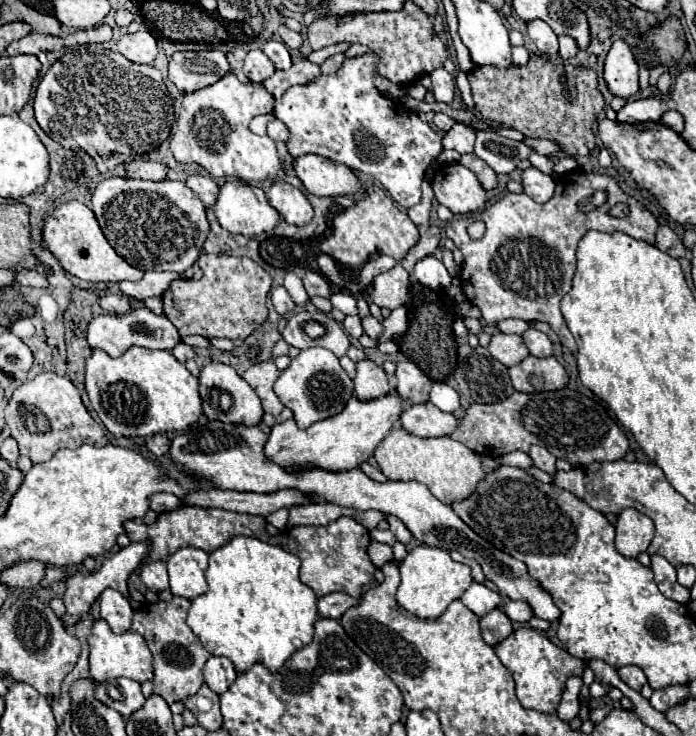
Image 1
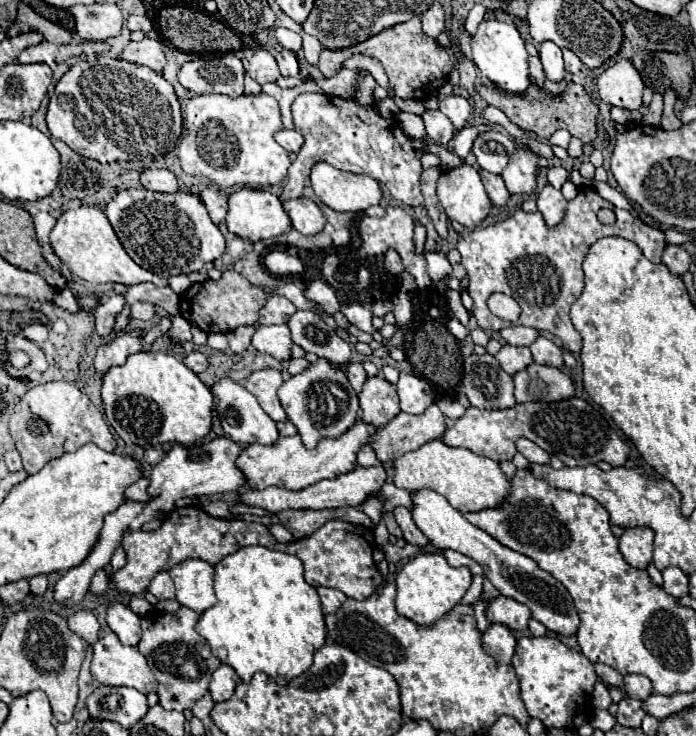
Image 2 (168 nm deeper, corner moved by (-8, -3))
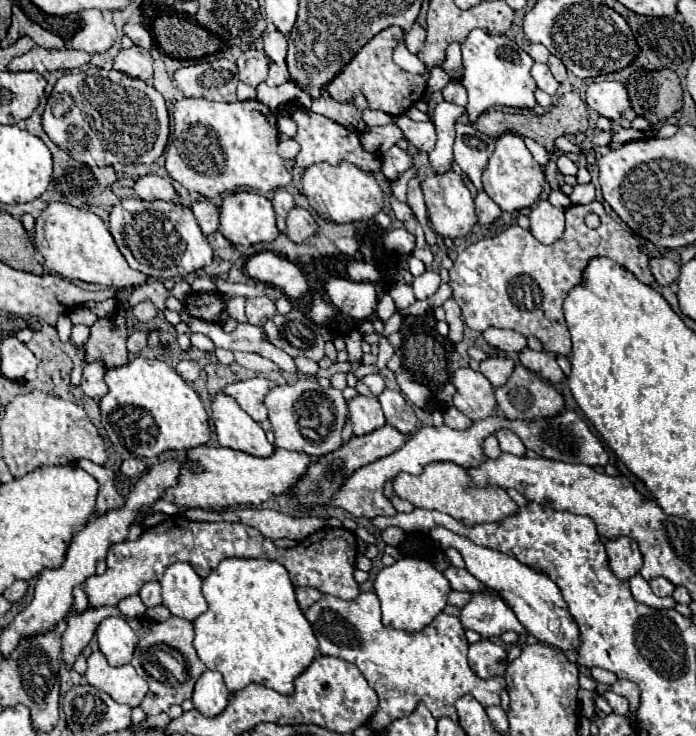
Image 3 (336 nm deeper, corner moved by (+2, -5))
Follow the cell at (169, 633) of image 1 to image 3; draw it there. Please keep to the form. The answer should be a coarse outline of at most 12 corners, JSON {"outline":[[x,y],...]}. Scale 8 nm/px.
{"outline":[[129,619],[147,715],[191,699],[207,671],[193,623]]}

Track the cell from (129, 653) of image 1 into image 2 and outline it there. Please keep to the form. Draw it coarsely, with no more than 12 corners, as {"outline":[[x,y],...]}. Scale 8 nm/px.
{"outline":[[115,633],[93,645],[91,675],[101,685],[143,695],[157,681],[137,647]]}

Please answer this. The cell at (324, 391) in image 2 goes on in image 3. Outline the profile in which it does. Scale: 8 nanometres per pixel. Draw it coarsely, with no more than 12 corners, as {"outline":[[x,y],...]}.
{"outline":[[317,379],[273,387],[275,447],[313,457],[341,447],[349,409]]}

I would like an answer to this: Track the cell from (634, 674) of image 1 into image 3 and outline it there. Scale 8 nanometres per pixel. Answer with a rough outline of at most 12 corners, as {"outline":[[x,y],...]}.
{"outline":[[617,679],[611,691],[631,701],[631,711],[639,707],[639,687],[633,681]]}

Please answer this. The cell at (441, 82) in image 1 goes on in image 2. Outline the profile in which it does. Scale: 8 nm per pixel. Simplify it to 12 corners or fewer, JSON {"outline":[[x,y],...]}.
{"outline":[[451,95],[439,103],[439,111],[451,119],[455,133],[471,117],[469,101]]}

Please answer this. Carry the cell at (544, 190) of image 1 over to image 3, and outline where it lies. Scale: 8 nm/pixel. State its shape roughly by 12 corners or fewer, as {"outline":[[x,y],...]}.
{"outline":[[547,199],[533,203],[533,237],[545,245],[563,235],[565,215]]}

